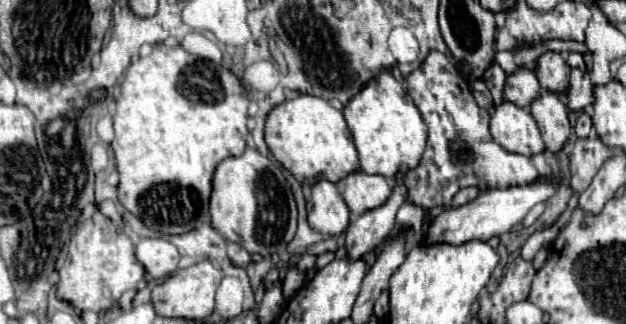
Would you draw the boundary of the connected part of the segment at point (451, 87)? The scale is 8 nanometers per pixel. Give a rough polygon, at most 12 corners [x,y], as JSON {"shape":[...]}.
{"shape":[[446,54],[406,84],[428,128],[406,202],[448,208],[468,186],[526,186],[530,158],[506,152],[490,110]]}

